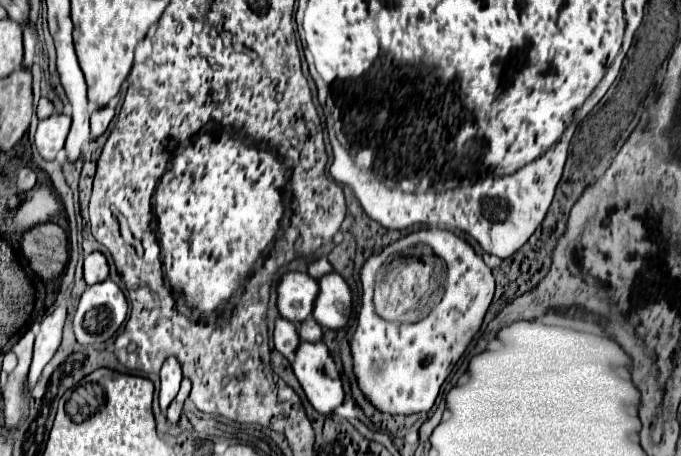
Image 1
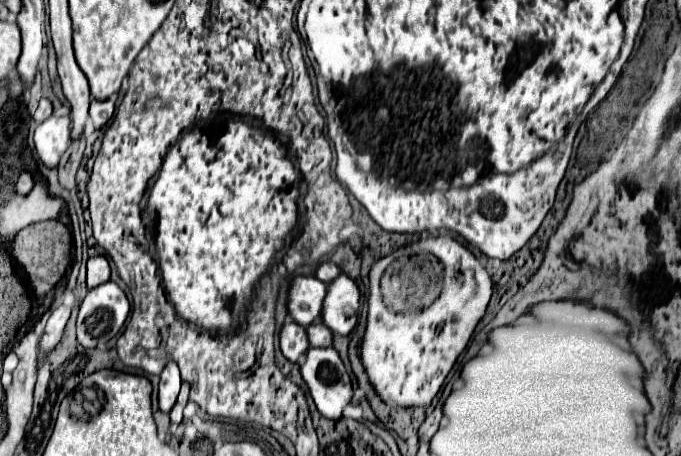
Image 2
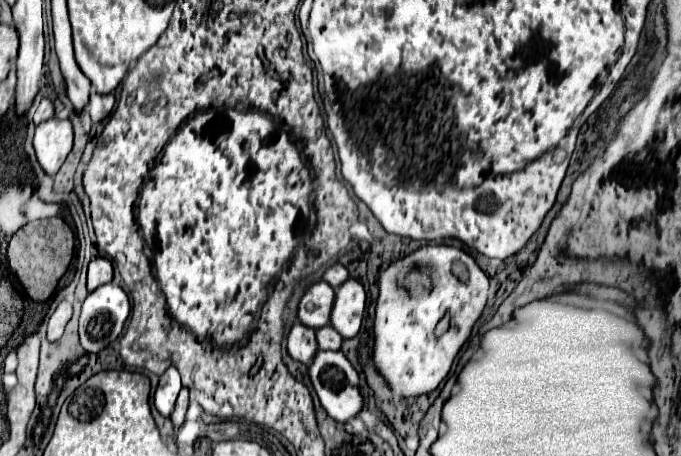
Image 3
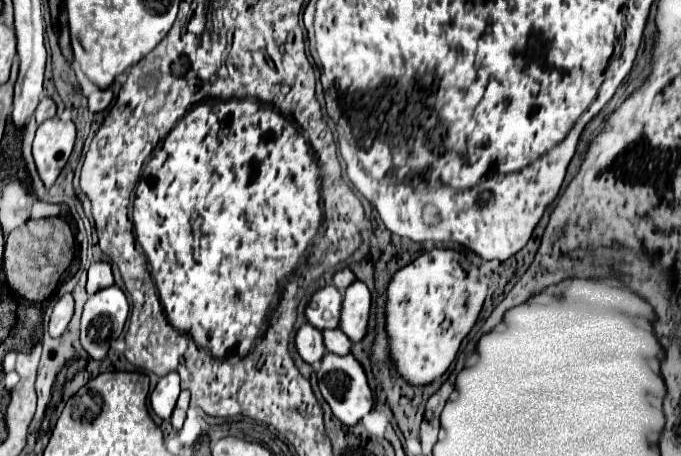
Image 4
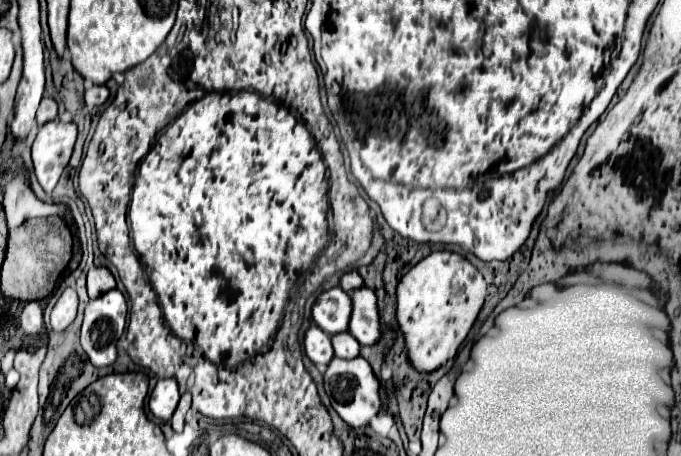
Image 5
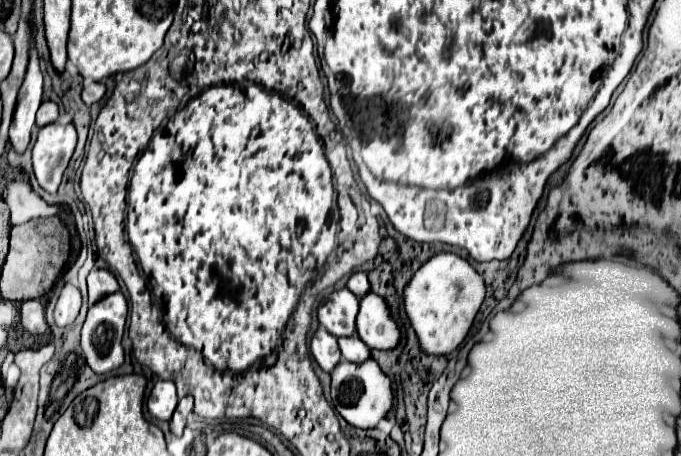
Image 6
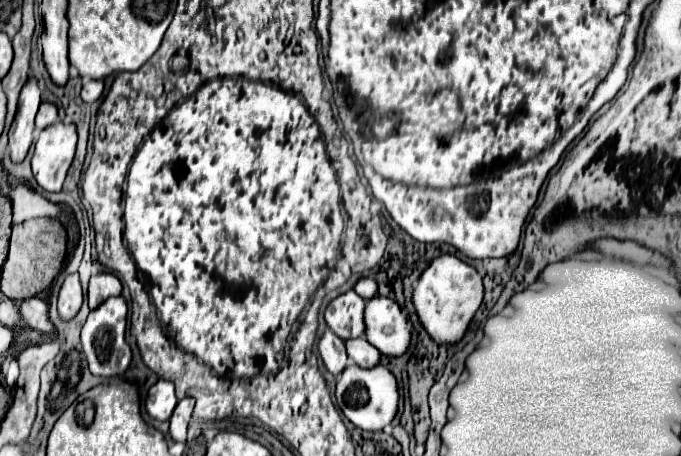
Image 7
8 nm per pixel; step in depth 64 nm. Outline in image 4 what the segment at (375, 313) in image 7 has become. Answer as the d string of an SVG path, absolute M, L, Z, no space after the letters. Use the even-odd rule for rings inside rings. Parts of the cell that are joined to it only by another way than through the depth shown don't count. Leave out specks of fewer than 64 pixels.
M364 282L350 284L342 294L342 308L340 308L340 324L338 328L352 340L358 342L366 334L368 326L368 312L370 312L370 290Z

